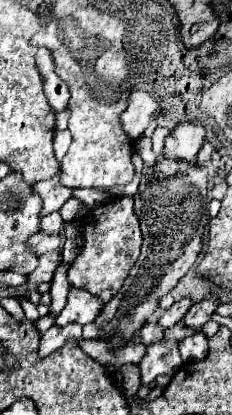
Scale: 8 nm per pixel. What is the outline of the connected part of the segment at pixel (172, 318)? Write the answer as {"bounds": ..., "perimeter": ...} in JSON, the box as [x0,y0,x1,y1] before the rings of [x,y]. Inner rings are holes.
{"bounds":[156,297,192,329],"perimeter":[[[188,297],[182,299],[182,301],[178,301],[178,303],[174,303],[174,305],[156,321],[156,325],[162,327],[162,329],[168,329],[168,327],[176,325],[178,321],[182,321],[182,317],[184,317],[186,311],[190,309],[190,305],[192,305],[192,301],[190,301]]]}

